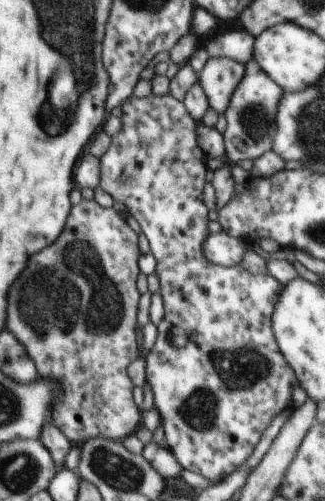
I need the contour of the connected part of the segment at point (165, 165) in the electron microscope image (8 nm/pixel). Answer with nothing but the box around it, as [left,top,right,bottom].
[102,93,299,483]

